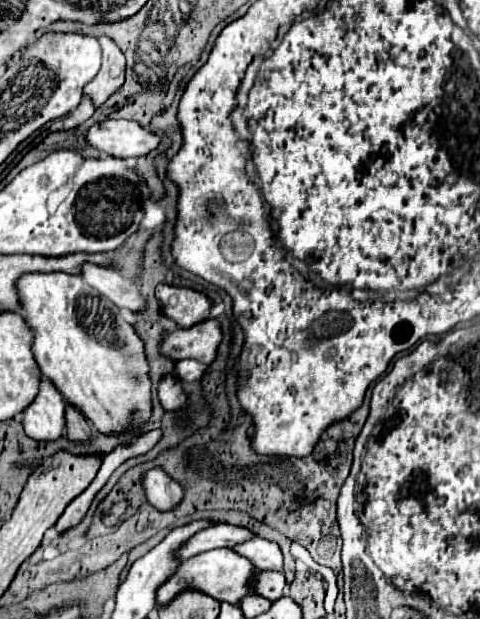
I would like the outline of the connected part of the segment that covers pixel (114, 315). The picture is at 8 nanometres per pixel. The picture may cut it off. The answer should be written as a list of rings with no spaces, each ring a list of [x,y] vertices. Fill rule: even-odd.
[[[28,273],[18,281],[24,321],[34,331],[34,357],[42,375],[104,435],[138,431],[152,415],[152,381],[144,343],[134,327],[120,315],[120,307],[104,299],[82,277],[64,273]]]

